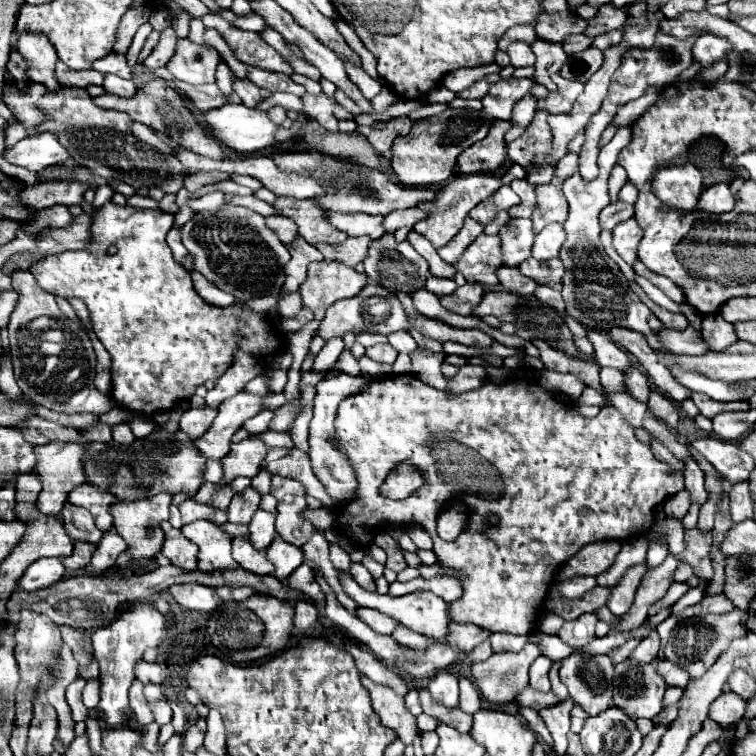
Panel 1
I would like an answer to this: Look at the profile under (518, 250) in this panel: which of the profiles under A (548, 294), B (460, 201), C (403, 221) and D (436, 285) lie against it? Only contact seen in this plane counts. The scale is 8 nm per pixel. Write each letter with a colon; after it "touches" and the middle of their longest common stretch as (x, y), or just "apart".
A: apart
B: apart
C: apart
D: apart

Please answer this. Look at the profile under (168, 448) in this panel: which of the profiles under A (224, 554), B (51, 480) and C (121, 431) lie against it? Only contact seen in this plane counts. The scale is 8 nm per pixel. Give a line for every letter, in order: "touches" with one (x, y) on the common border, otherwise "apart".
A: apart
B: touches (83, 463)
C: touches (122, 443)

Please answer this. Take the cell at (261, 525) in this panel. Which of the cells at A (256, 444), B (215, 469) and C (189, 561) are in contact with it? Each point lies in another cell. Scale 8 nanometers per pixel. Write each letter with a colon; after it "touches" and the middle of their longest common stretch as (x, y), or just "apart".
A: apart
B: apart
C: apart

